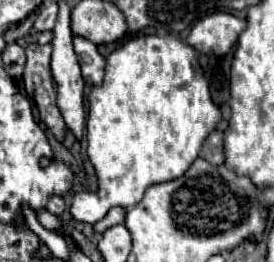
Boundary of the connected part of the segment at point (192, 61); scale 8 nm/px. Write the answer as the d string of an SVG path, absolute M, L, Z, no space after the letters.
M137 36L121 48L113 50L107 58L105 78L101 86L93 86L89 96L89 114L85 122L87 156L95 168L97 191L78 191L73 194L69 212L73 220L95 224L109 208L131 208L141 202L143 192L161 182L183 176L193 160L199 156L203 140L215 130L221 120L217 104L211 100L209 82L197 62L195 50L175 36Z

